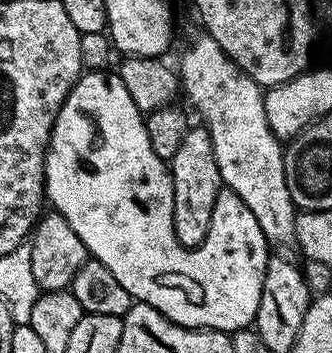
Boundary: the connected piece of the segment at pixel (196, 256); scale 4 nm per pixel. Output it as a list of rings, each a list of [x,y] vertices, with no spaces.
[[[86,70],[80,79],[74,84],[74,89],[68,94],[64,106],[60,106],[60,114],[54,123],[54,129],[50,135],[50,145],[46,151],[46,194],[45,199],[53,211],[59,212],[80,234],[80,242],[84,242],[87,253],[93,259],[103,263],[112,272],[116,281],[124,286],[133,299],[140,304],[147,304],[160,314],[164,314],[174,324],[179,324],[185,328],[200,328],[212,332],[224,332],[233,334],[241,328],[249,328],[256,318],[256,310],[260,306],[260,290],[264,286],[264,274],[266,273],[266,261],[268,259],[268,245],[264,234],[260,230],[260,222],[256,222],[256,217],[252,215],[252,210],[240,202],[240,198],[235,192],[224,190],[216,198],[216,206],[212,210],[212,226],[208,226],[208,238],[199,248],[185,248],[176,238],[176,230],[172,226],[172,178],[167,161],[162,160],[152,150],[152,142],[148,142],[148,130],[144,114],[132,102],[128,95],[128,89],[124,87],[124,82],[114,70]]]

